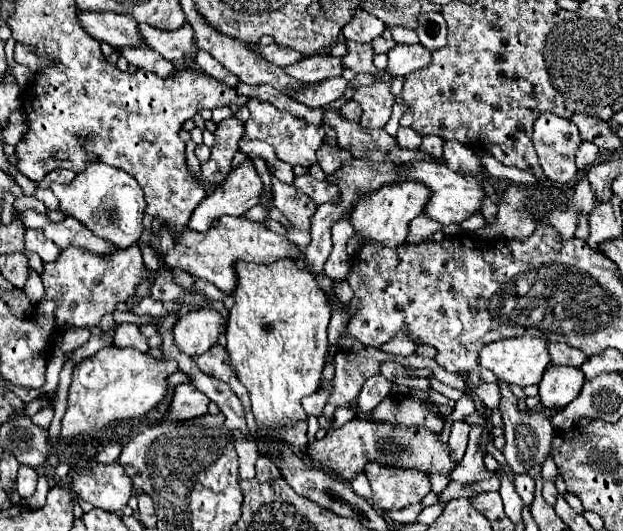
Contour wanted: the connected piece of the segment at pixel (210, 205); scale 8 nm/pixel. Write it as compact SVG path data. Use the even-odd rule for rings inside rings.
M247 159L243 165L229 173L225 183L217 191L201 201L201 205L193 211L187 227L193 231L207 231L209 225L213 225L213 221L221 215L241 217L245 215L245 211L259 203L261 191L261 175L257 173L253 161Z

